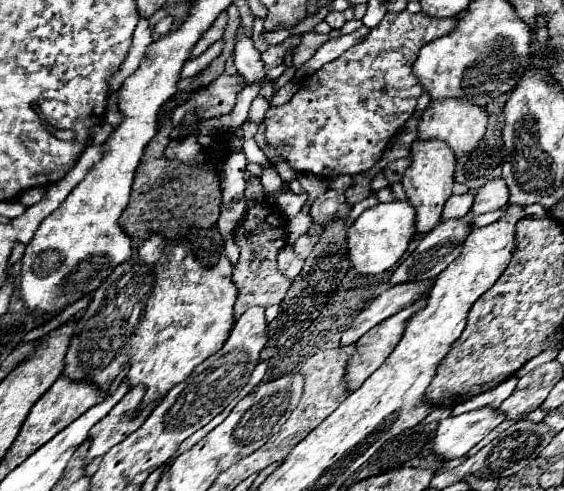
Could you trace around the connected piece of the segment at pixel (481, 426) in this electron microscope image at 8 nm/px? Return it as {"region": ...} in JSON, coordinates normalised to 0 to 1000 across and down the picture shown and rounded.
{"region":[[[869,827],[798,847],[777,864],[766,916],[787,937],[816,933],[894,855],[897,847]]]}

